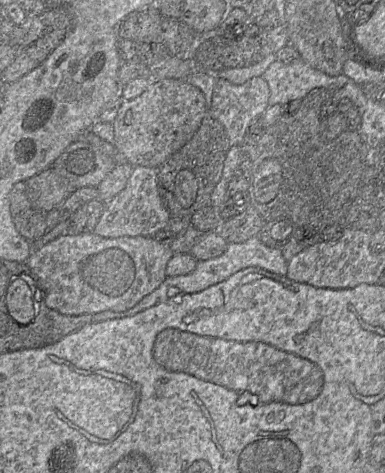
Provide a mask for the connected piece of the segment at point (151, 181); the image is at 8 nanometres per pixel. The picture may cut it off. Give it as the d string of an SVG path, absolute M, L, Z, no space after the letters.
M133 166L126 187L104 203L104 210L93 233L105 238L122 236L154 237L166 229L170 215L158 192L158 169Z

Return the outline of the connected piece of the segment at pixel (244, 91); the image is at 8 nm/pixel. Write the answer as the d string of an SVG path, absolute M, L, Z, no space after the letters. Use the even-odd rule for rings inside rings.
M255 76L242 84L235 84L218 77L215 85L209 113L224 127L229 138L230 147L240 146L250 123L260 117L269 107L270 89L262 76Z

